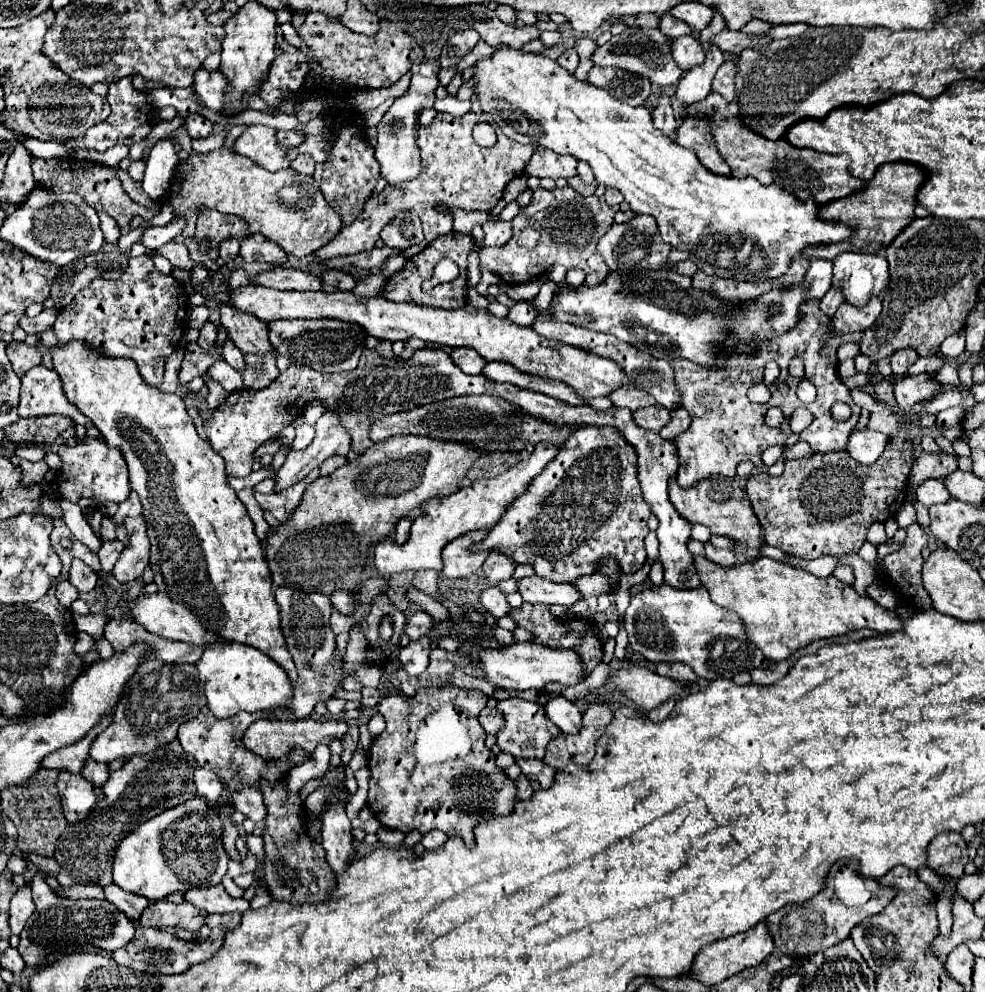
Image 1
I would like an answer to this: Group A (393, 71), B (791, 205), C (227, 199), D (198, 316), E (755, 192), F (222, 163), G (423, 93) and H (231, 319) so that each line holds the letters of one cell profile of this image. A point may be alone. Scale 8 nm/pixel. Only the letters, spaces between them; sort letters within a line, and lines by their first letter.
A
B E
C F
D
G
H

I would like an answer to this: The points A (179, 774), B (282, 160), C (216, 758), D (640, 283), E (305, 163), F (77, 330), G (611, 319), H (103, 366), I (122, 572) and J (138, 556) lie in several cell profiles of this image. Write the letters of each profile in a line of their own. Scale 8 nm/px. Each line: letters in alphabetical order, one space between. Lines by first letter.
A
B
C
D G
E
F
H
I J

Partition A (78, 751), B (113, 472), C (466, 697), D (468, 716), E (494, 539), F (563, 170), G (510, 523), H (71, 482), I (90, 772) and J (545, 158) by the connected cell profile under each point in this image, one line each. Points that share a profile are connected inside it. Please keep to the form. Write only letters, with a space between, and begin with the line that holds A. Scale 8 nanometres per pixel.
A
B H
C D
E G
F J
I

